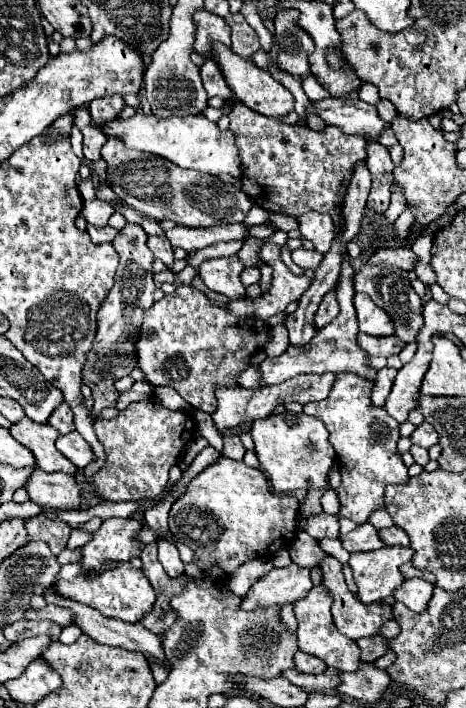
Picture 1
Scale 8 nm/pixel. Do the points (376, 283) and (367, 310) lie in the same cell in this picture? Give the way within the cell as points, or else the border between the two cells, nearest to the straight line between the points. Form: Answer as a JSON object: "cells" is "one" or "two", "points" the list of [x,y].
{"cells":"two","points":[[356,292],[366,293],[366,296],[369,296],[375,302],[375,305],[381,307],[389,315],[390,320],[393,322],[394,335]]}

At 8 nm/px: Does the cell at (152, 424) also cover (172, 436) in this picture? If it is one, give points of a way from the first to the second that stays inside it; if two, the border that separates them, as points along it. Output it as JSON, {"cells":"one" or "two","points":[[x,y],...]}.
{"cells":"one","points":[[162,431]]}

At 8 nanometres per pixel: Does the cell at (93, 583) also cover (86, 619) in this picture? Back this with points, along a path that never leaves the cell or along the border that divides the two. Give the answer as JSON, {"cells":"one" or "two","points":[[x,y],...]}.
{"cells":"two","points":[[53,586],[58,596],[94,607],[107,617],[129,623],[139,622]]}

